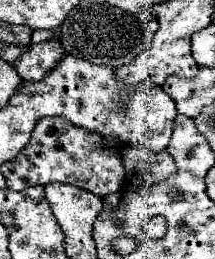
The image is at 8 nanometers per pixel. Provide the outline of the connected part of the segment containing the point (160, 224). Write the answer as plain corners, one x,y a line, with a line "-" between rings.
152,216
150,220
146,220
144,222
144,234
148,236
148,238
152,238
152,240
160,240
160,238
164,238
164,234
166,234
166,218
164,216

